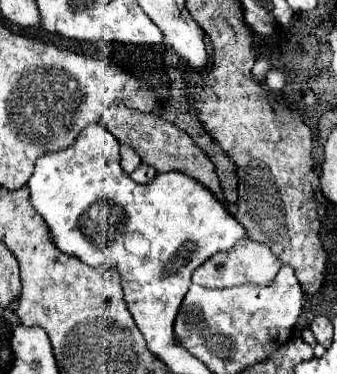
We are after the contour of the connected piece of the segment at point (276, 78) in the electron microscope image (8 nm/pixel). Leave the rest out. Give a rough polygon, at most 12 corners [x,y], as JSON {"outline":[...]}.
{"outline":[[271,69],[265,77],[269,91],[285,85],[285,73]]}

